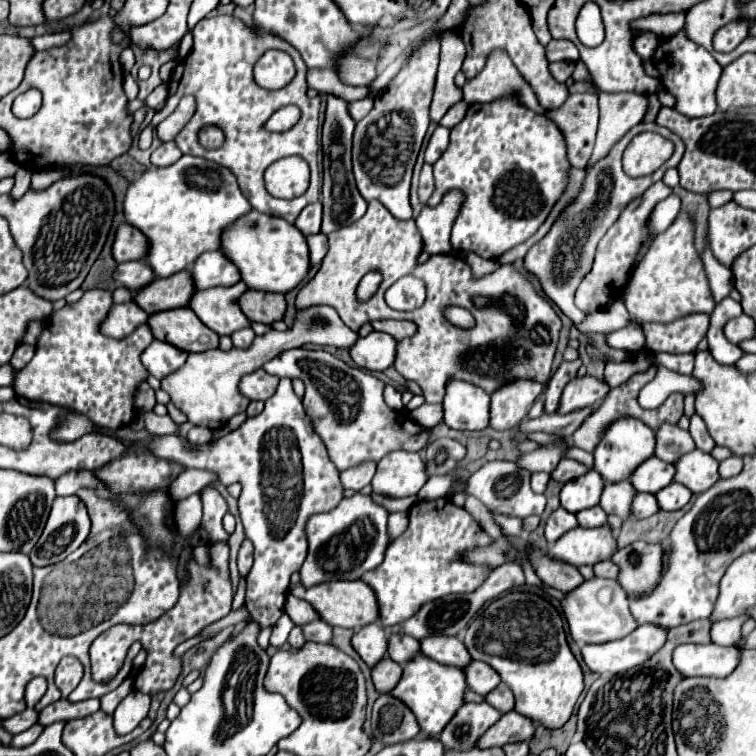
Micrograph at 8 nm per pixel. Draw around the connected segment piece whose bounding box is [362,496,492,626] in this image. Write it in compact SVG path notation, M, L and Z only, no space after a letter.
M450 496L416 502L410 508L410 524L406 532L390 542L384 562L362 576L362 580L376 592L382 624L402 624L426 602L438 600L446 594L474 592L488 578L492 568L488 564L464 562L462 554L490 544L492 538L468 514L468 510L456 506Z

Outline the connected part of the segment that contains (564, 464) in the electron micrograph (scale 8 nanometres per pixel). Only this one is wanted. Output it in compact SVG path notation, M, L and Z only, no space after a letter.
M564 458L560 464L558 464L558 468L550 474L554 480L560 480L560 482L568 482L568 480L574 480L574 478L578 478L578 476L582 476L582 474L586 474L590 468L588 466L584 466L582 462L578 462L578 460L568 460L568 458Z

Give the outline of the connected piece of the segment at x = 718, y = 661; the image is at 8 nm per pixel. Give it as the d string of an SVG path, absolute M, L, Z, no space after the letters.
M680 644L674 650L674 666L684 676L728 676L740 662L738 646Z

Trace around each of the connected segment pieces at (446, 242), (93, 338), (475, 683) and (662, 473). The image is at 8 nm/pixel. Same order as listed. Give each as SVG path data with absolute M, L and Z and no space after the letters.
M459 190L448 192L446 200L436 208L424 206L422 212L416 216L416 226L422 234L424 250L428 254L450 254L450 228L454 216L460 211L464 194Z
M94 288L84 292L78 302L52 312L36 342L34 358L14 376L14 392L28 400L72 408L88 416L100 428L116 430L132 424L136 418L134 394L148 378L140 354L154 336L148 324L138 326L124 340L102 334L100 326L112 306L112 292Z
M474 660L470 664L470 668L466 668L466 682L468 682L468 688L472 688L476 694L486 696L502 680L500 680L498 672L494 672L494 668L490 668L488 664L482 664L482 662Z
M652 458L646 460L646 464L638 466L638 472L634 472L634 476L630 478L630 482L634 484L634 488L638 492L660 492L662 488L666 488L668 484L674 482L674 474L676 474L676 466L662 462L660 458Z

